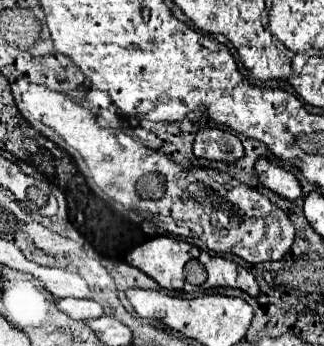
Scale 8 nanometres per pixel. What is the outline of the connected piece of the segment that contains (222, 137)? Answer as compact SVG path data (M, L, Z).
M203 129L195 137L193 153L195 157L235 163L243 157L245 151L241 141L233 133L221 129Z

